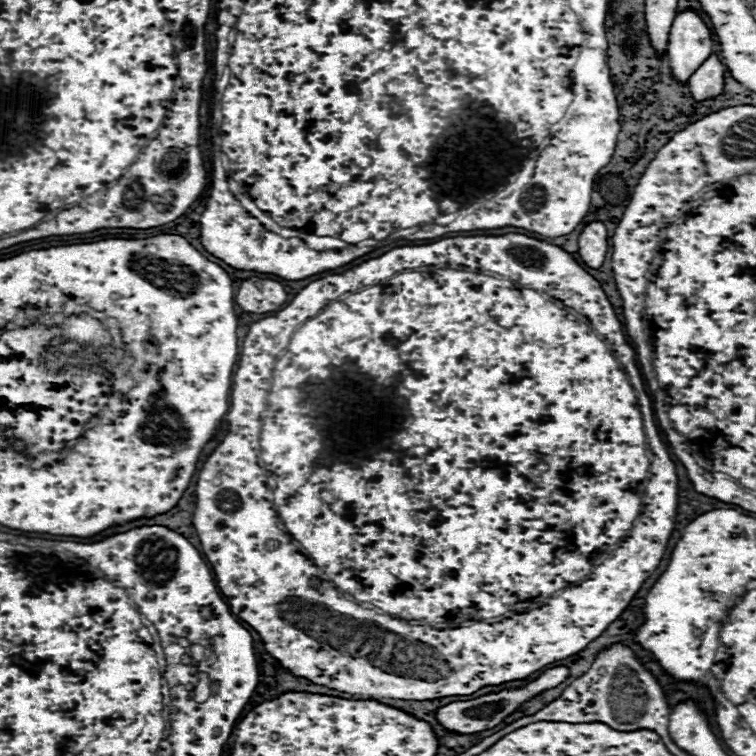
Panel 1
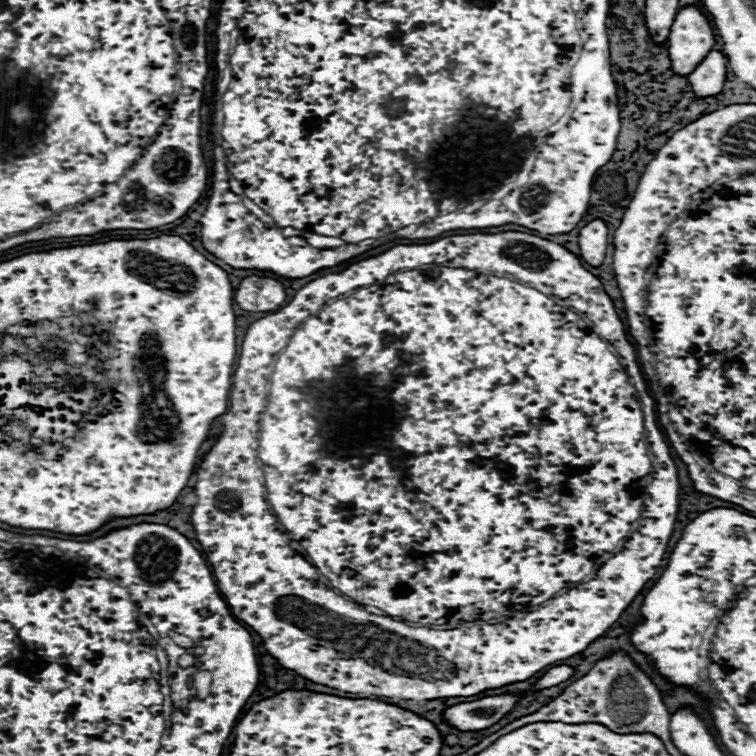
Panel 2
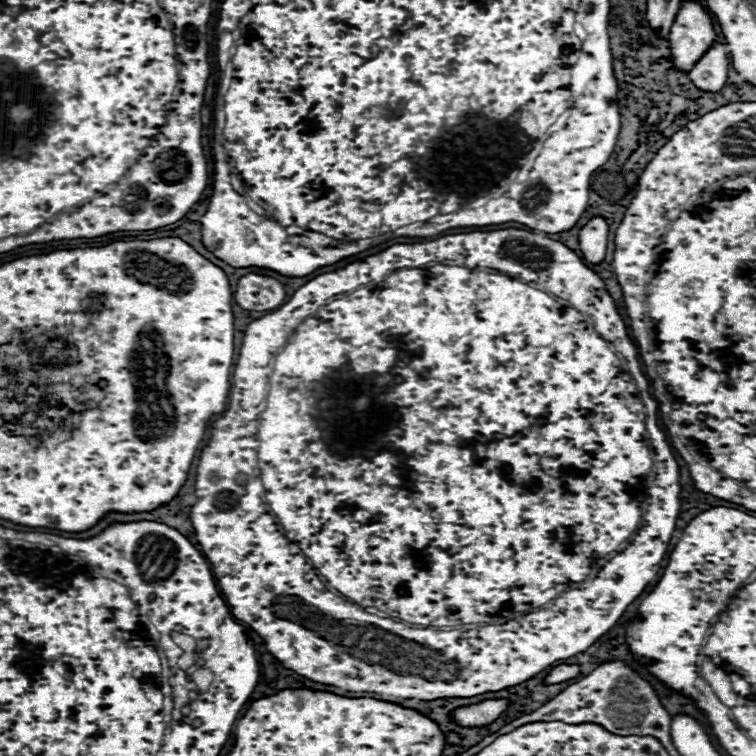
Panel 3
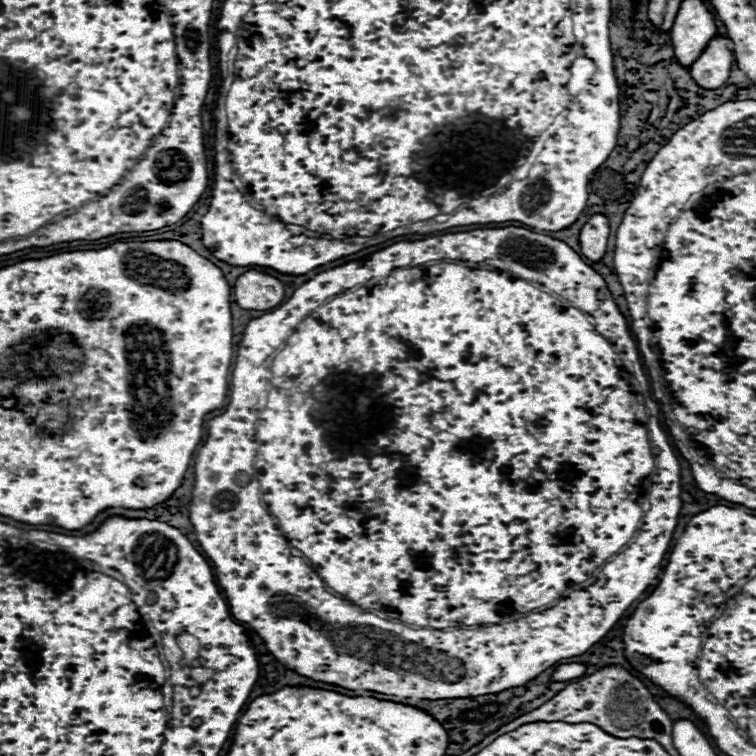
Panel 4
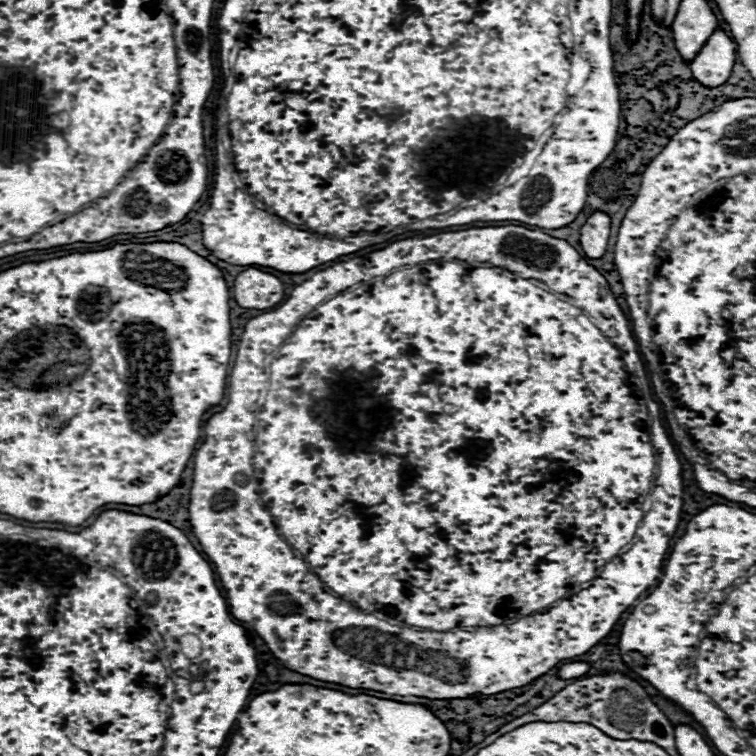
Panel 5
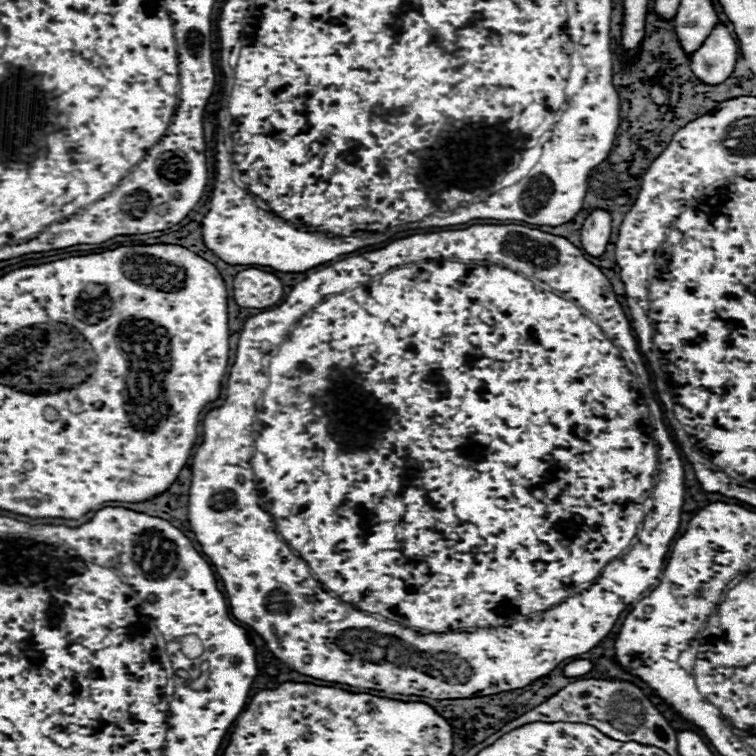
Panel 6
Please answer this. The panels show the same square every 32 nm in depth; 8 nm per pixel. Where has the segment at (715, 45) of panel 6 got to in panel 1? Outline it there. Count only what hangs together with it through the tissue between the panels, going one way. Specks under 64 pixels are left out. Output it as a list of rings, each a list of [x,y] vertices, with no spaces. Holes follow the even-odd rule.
[[[714,52],[692,76],[690,76],[690,92],[696,102],[716,98],[722,94],[724,88],[724,72],[726,66],[722,64],[722,58]]]

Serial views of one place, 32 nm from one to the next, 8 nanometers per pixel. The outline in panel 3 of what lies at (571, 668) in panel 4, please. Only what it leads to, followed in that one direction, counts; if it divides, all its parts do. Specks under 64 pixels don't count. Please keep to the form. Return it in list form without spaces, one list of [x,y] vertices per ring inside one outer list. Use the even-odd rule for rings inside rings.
[[[560,664],[560,666],[556,666],[556,668],[550,670],[550,674],[544,678],[544,684],[548,684],[548,686],[550,684],[560,684],[560,682],[566,682],[566,680],[578,676],[578,674],[580,674],[580,668],[578,666]]]

